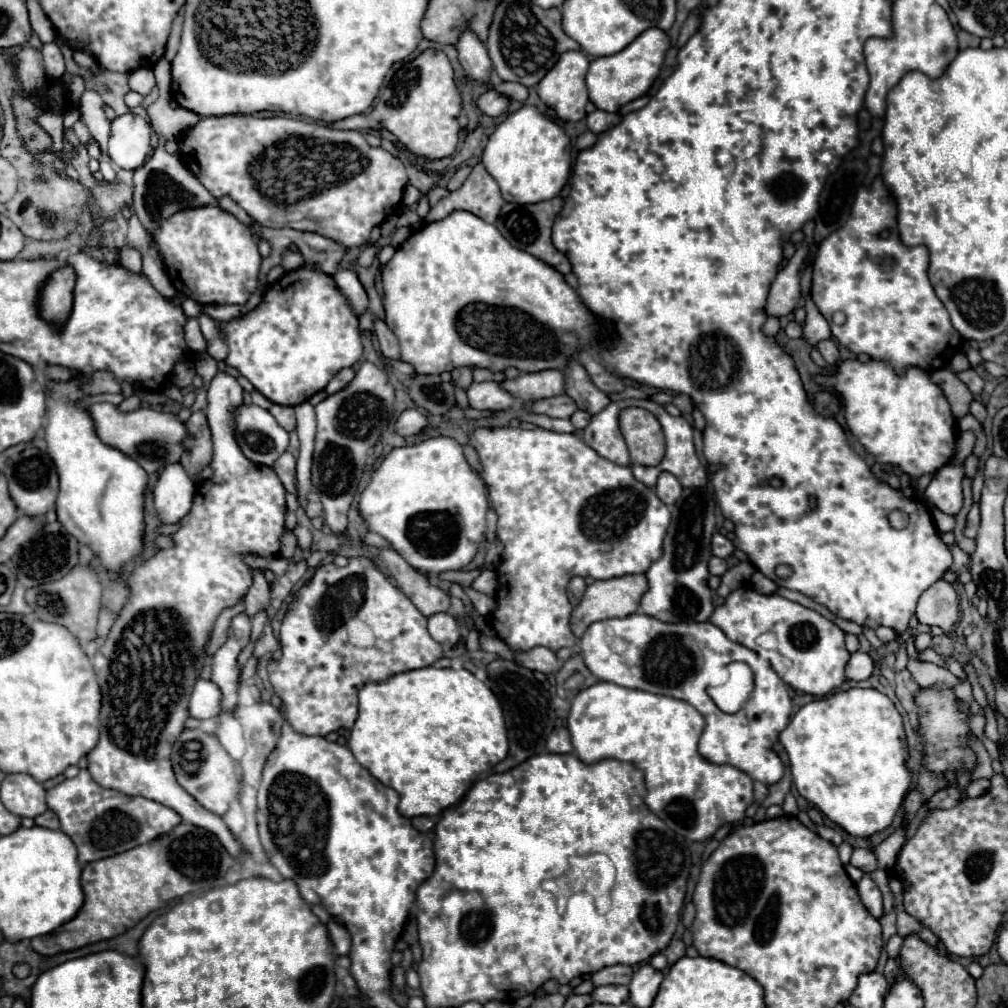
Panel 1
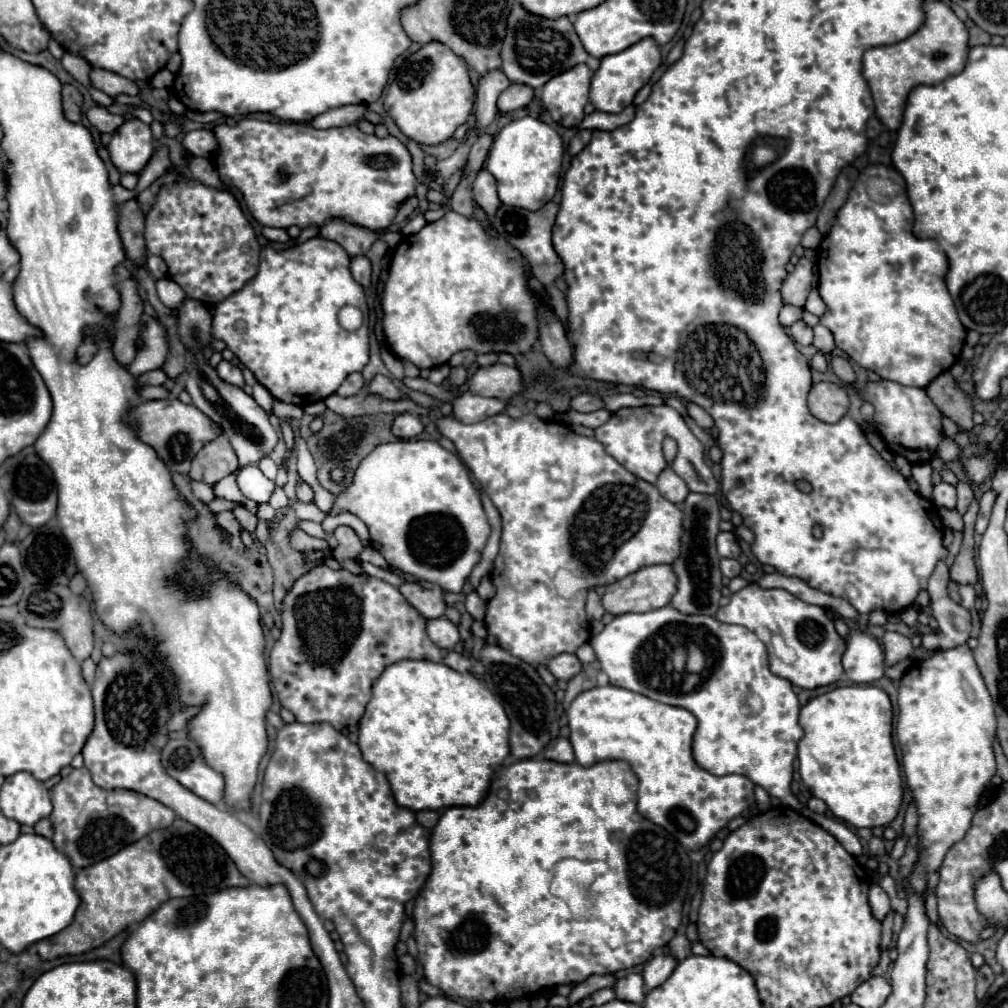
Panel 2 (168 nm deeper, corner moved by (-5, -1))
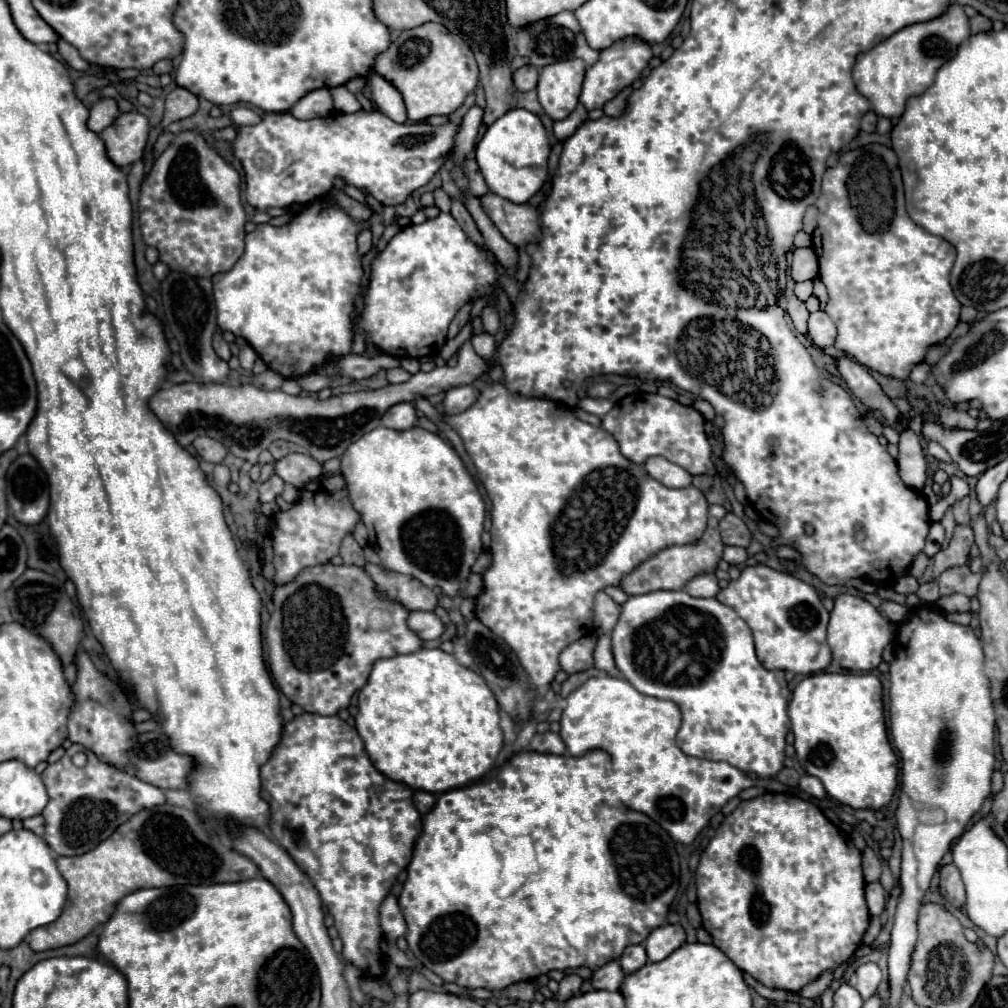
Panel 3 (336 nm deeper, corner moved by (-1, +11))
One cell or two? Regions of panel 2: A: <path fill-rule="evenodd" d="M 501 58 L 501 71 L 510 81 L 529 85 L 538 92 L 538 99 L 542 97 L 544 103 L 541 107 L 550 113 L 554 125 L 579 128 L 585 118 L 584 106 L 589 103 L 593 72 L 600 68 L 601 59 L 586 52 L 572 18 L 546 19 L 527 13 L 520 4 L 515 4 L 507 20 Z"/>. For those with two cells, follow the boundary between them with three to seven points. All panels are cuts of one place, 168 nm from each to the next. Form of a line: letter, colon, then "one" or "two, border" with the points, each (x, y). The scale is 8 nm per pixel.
A: two, border (593, 71), (584, 63), (575, 64), (552, 76), (539, 91)

